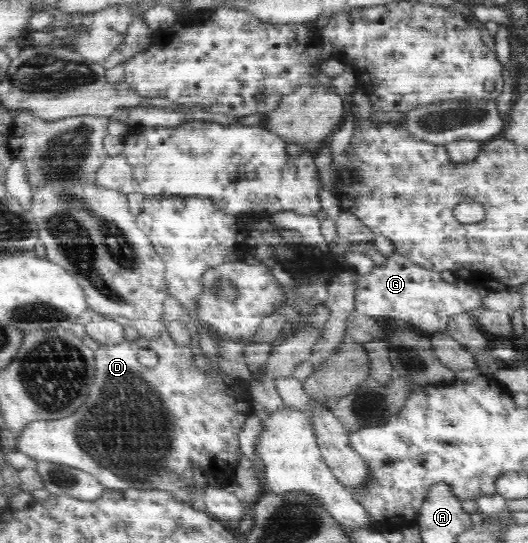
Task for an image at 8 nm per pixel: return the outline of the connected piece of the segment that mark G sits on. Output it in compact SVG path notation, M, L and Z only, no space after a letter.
M397 251L386 257L386 261L382 265L375 265L367 275L355 275L356 292L352 306L357 314L369 316L372 318L380 318L384 320L392 320L400 324L415 325L417 329L425 331L425 333L436 334L437 332L447 332L448 321L451 316L468 312L472 314L477 307L482 305L482 297L478 292L478 288L471 286L465 281L458 281L455 284L445 281L439 273L425 269L409 258L399 254Z

